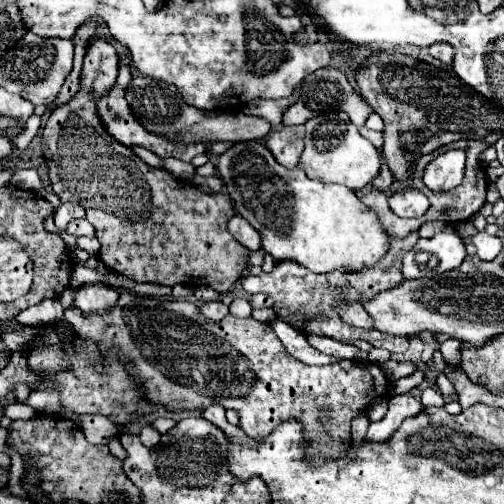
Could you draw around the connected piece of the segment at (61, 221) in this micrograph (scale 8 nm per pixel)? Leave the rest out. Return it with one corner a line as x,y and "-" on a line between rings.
63,203
55,213
55,225
57,225
57,229
65,229
71,219
77,219
77,217
83,217
83,215
85,215
85,209
81,205

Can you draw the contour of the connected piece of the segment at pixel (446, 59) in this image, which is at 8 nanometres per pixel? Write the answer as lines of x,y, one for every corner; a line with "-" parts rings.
435,43
435,45
429,47
429,55
435,57
435,59
439,59
439,61
443,61
445,65
451,65
451,61
453,61
453,49
451,49
451,45

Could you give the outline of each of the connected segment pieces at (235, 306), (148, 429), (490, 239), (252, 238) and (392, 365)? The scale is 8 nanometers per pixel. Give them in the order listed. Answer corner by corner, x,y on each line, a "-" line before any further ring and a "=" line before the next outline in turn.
237,297
231,305
229,305
229,313
237,315
237,317
249,317
251,315
251,305
247,297
=
145,425
145,427
141,429
141,433
139,433
139,439
141,439
147,447
155,447
155,445
159,443
161,435
159,435
151,425
=
481,231
479,235
475,237
469,237
469,239
463,239
465,243
473,243
477,247
477,255
481,261
493,261
499,251
501,251
501,239
495,237
495,235
489,235
485,231
=
235,215
231,221
229,221
229,231
233,233
235,241
241,243
243,247
251,249
251,251
257,251
261,247
261,237
259,233
245,221
241,219
239,215
=
387,361
383,365
383,373
389,377
389,379
401,379
401,377
409,377
417,371
415,363
411,361

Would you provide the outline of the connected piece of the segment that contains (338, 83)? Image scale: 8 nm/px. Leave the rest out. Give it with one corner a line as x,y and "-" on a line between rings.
333,65
325,67
325,73
311,73
309,77
303,79
303,83
297,89
301,91
301,97
283,111
283,125
303,125
317,115
325,115
325,113
331,113
331,111
345,111
345,113
349,113
349,119
357,127
361,127
361,125
365,125
367,117
373,113
373,109
359,95
359,91
349,81
349,77

